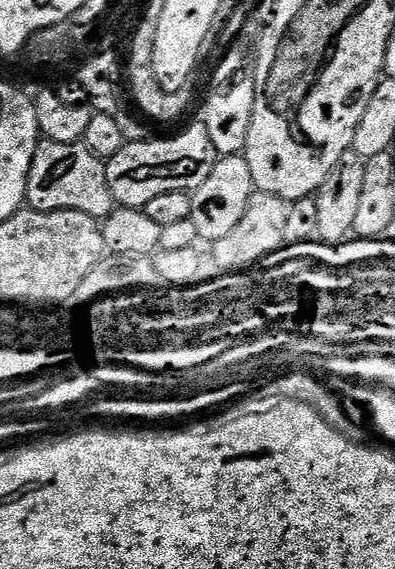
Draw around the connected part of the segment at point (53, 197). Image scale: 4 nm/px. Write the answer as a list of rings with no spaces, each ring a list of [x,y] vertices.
[[[45,139],[39,140],[36,155],[32,159],[32,167],[28,171],[25,204],[41,213],[80,211],[95,219],[105,219],[116,207],[114,196],[108,187],[106,162],[92,155],[92,151],[88,151],[81,143],[73,145],[72,143],[52,143]]]

